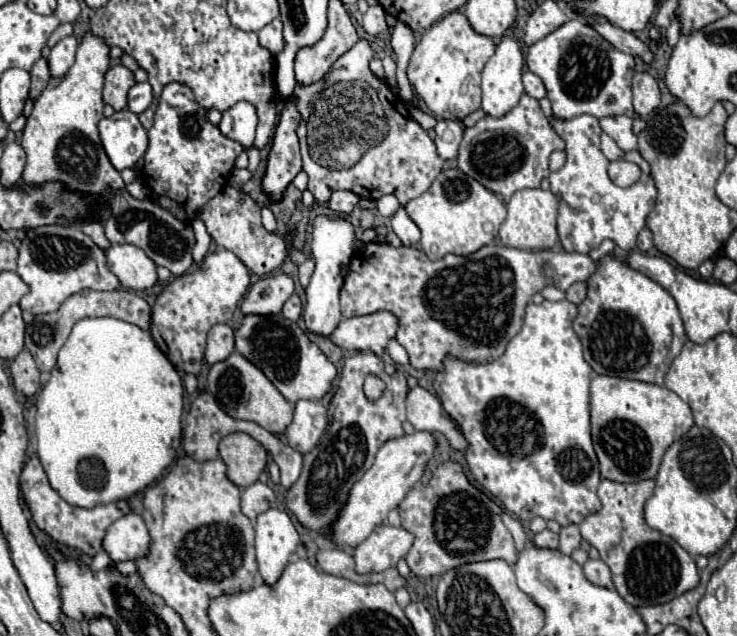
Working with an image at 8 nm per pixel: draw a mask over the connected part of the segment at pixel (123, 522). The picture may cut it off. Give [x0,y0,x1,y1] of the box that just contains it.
[103,512,151,562]

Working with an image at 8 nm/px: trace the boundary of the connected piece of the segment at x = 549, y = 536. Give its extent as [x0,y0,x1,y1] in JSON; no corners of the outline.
[531,528,559,548]

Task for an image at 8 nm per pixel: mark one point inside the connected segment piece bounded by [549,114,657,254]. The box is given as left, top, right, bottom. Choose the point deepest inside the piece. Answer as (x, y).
(591, 208)

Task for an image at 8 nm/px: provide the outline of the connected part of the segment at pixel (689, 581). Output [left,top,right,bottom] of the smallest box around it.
[579,478,699,606]

